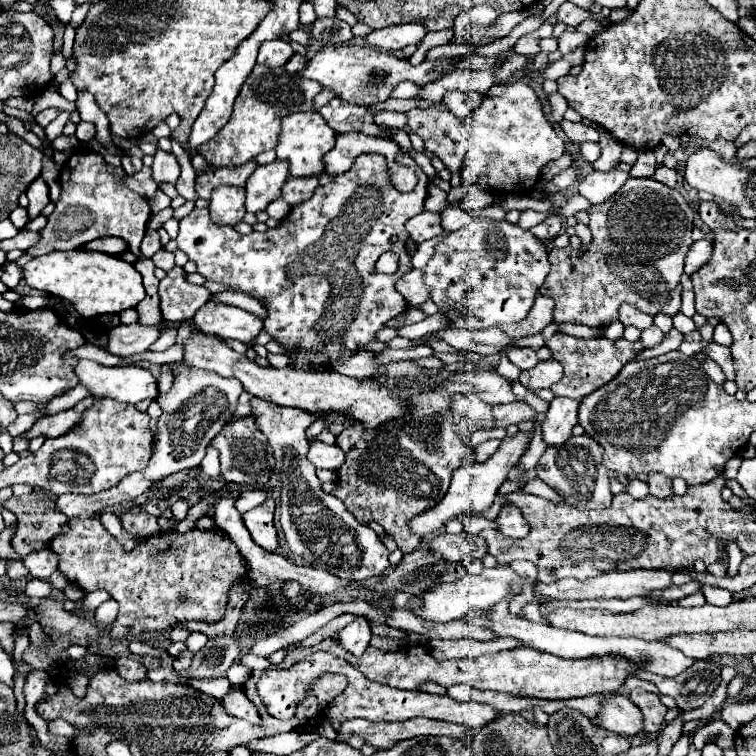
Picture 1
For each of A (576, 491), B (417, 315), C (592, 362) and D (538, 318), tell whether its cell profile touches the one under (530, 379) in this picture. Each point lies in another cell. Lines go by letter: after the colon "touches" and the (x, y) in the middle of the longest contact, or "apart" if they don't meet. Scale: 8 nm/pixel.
A: apart
B: apart
C: touches (562, 372)
D: apart

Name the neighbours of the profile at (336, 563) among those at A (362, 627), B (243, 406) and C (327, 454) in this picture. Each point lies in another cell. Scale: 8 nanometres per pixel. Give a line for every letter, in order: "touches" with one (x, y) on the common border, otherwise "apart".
A: apart
B: touches (251, 405)
C: touches (308, 458)

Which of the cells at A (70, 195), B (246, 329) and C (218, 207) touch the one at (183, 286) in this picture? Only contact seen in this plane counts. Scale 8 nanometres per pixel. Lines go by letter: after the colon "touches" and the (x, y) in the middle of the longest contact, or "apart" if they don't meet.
A: touches (159, 301)
B: touches (200, 308)
C: apart

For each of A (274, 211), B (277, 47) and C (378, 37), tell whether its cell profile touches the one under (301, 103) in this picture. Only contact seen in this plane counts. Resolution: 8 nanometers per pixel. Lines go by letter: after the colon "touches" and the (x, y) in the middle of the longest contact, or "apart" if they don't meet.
A: apart
B: touches (268, 66)
C: apart

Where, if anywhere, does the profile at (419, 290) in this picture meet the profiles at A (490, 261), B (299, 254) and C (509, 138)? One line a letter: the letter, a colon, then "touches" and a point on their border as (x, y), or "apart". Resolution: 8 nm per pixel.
A: touches (426, 284)
B: touches (399, 291)
C: apart

